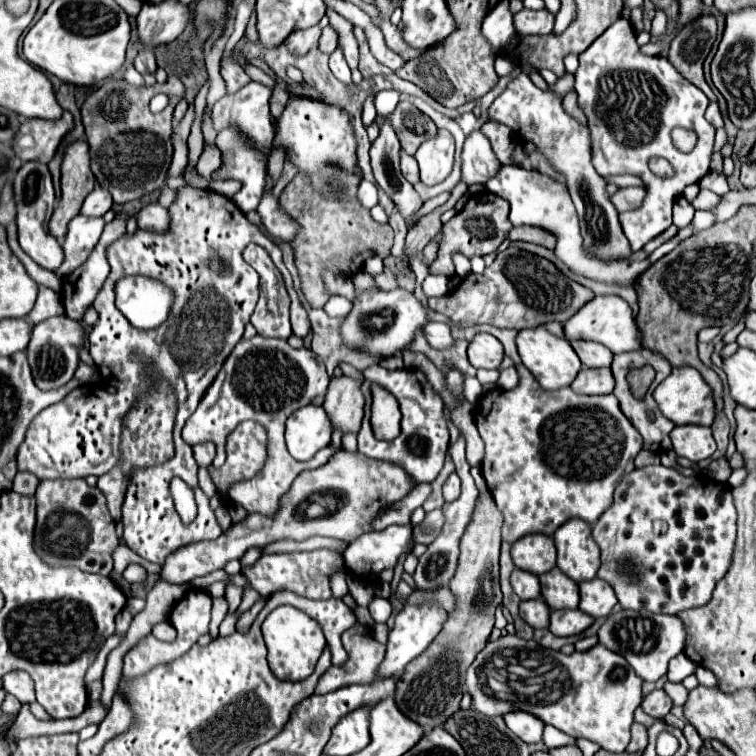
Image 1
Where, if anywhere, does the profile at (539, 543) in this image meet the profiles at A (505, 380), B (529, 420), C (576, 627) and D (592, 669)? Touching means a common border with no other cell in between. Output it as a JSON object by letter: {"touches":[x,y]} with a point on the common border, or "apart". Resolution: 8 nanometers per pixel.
{"A":"apart","B":{"touches":[532,533]},"C":"apart","D":"apart"}

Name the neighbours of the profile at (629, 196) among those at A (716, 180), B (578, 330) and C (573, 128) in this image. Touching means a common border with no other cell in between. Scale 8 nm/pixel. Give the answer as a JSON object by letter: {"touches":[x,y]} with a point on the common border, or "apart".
{"A":"apart","B":"apart","C":{"touches":[613,204]}}

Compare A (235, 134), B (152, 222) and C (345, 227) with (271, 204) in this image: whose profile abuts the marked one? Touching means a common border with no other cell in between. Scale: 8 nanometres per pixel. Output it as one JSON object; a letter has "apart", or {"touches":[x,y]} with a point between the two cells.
{"A":{"touches":[264,193]},"B":"apart","C":{"touches":[290,218]}}

